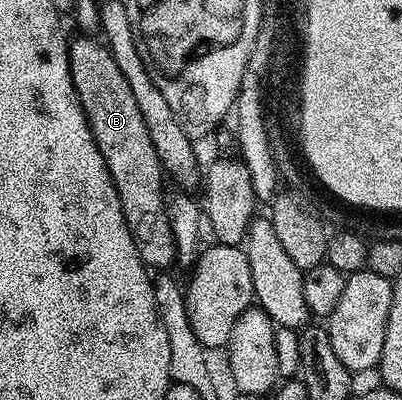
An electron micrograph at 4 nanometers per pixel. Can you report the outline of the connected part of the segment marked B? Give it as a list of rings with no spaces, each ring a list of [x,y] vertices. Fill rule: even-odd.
[[[78,35],[75,41],[73,38],[69,42],[74,90],[120,195],[120,207],[140,259],[151,270],[166,271],[174,257],[179,256],[179,251],[174,244],[174,228],[170,226],[172,213],[166,210],[166,193],[162,190],[162,160],[156,155],[156,147],[152,147],[150,132],[144,127],[144,115],[140,115],[140,107],[136,107],[128,79],[124,79],[120,67],[116,67],[116,59],[112,59],[109,48],[101,40],[93,41],[92,38]]]

